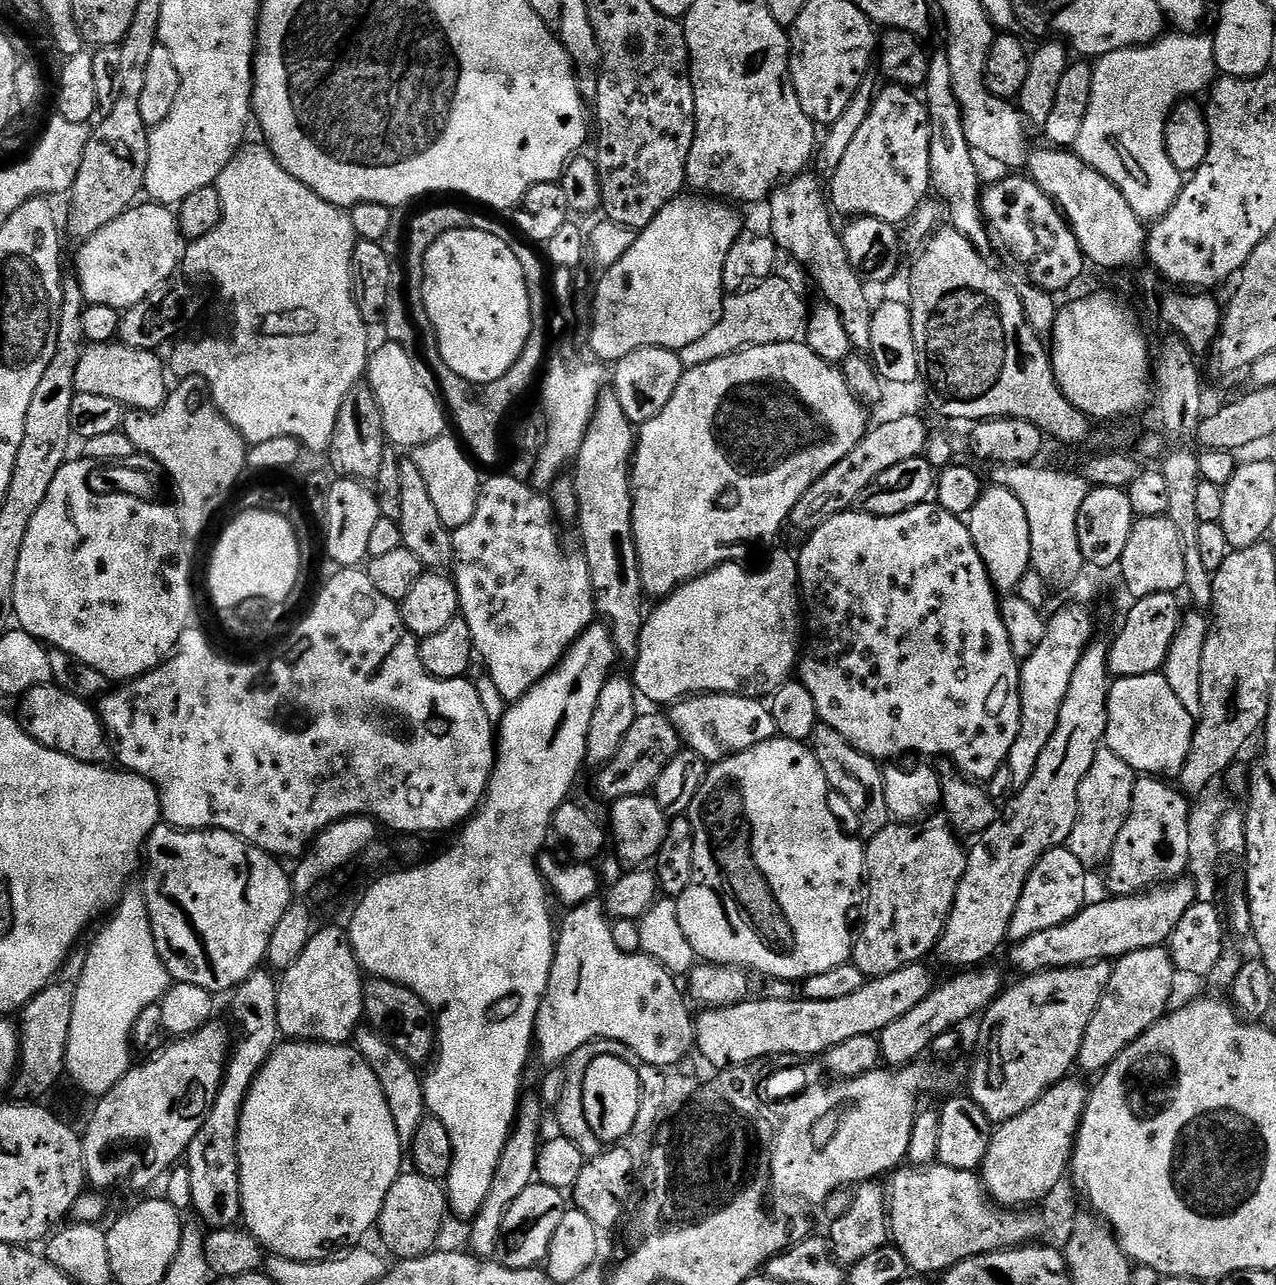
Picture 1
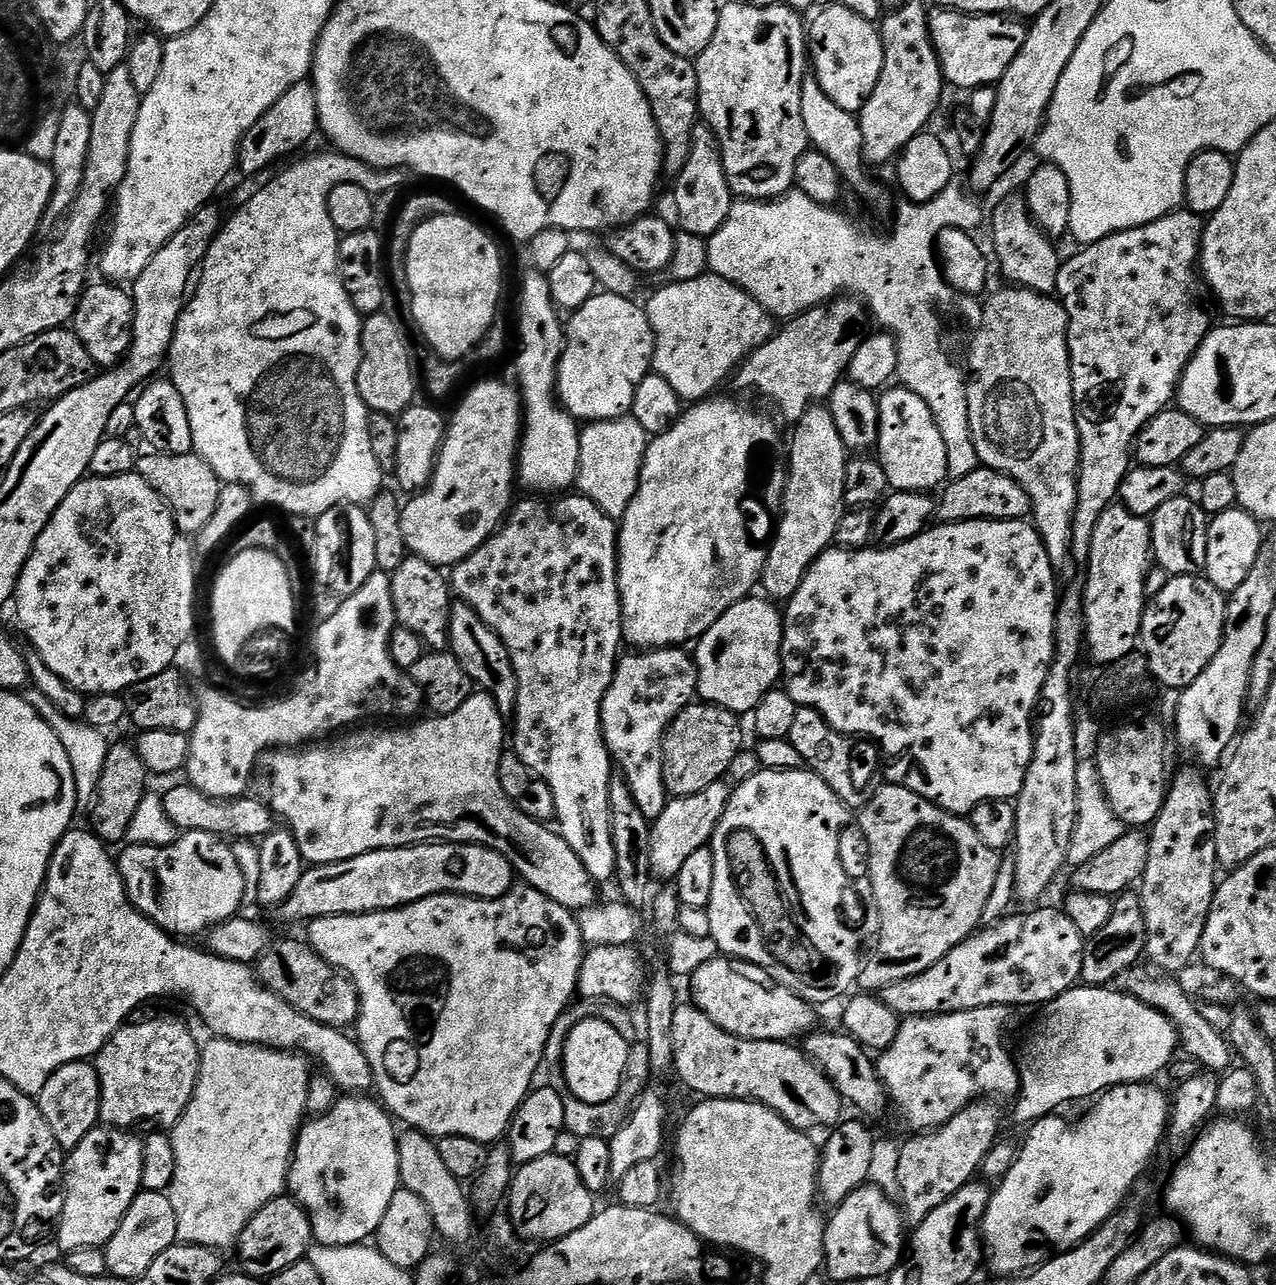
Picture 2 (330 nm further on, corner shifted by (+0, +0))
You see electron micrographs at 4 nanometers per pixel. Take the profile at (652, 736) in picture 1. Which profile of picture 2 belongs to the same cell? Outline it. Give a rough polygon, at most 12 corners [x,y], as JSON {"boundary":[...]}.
{"boundary":[[688,704],[662,742],[669,797],[727,777],[741,717]]}

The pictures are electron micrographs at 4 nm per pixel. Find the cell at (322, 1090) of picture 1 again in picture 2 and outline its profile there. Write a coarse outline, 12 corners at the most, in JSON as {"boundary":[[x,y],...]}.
{"boundary":[[341,1095],[287,1191],[326,1248],[375,1237],[402,1186],[383,1103]]}

